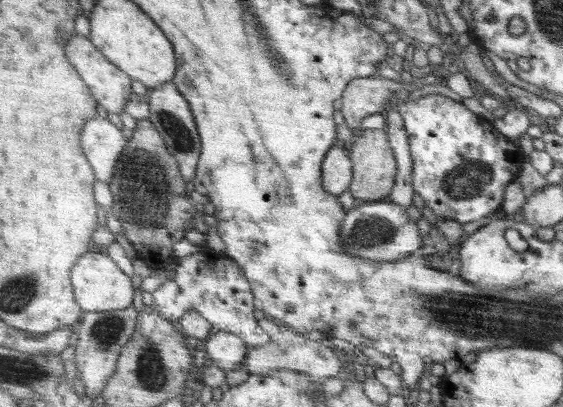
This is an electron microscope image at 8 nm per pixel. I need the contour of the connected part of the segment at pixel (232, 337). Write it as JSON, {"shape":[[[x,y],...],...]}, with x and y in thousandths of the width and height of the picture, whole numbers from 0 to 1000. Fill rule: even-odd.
{"shape":[[[400,811],[373,821],[357,843],[357,853],[382,897],[400,916],[425,904],[442,860],[442,853],[421,821]]]}

